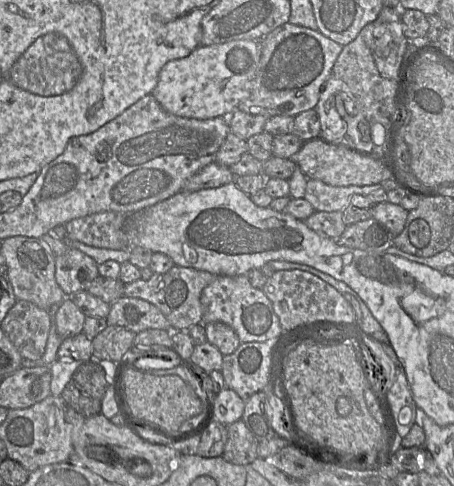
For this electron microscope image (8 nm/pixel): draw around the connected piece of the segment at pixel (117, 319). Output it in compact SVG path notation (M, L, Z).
M121 297L110 304L106 322L107 325L120 326L133 333L147 329L171 331L168 321L156 306L132 297Z

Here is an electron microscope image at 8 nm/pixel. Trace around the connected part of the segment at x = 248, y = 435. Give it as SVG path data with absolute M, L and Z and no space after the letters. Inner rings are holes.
M241 419L227 425L222 457L238 465L250 465L258 457L258 441Z

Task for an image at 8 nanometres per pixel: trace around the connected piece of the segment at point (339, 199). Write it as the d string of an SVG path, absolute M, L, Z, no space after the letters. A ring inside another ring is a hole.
M308 179L304 198L315 211L344 210L354 194L369 195L382 188L381 183L366 186L332 186L317 179Z

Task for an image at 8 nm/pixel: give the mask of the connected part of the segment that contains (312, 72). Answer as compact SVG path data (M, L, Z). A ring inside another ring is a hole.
M289 22L275 28L260 41L261 58L257 75L252 81L252 91L249 97L238 105L238 109L252 115L263 115L271 118L277 115L296 116L303 111L315 108L322 87L329 78L332 67L343 46L324 36L318 30L312 30Z

